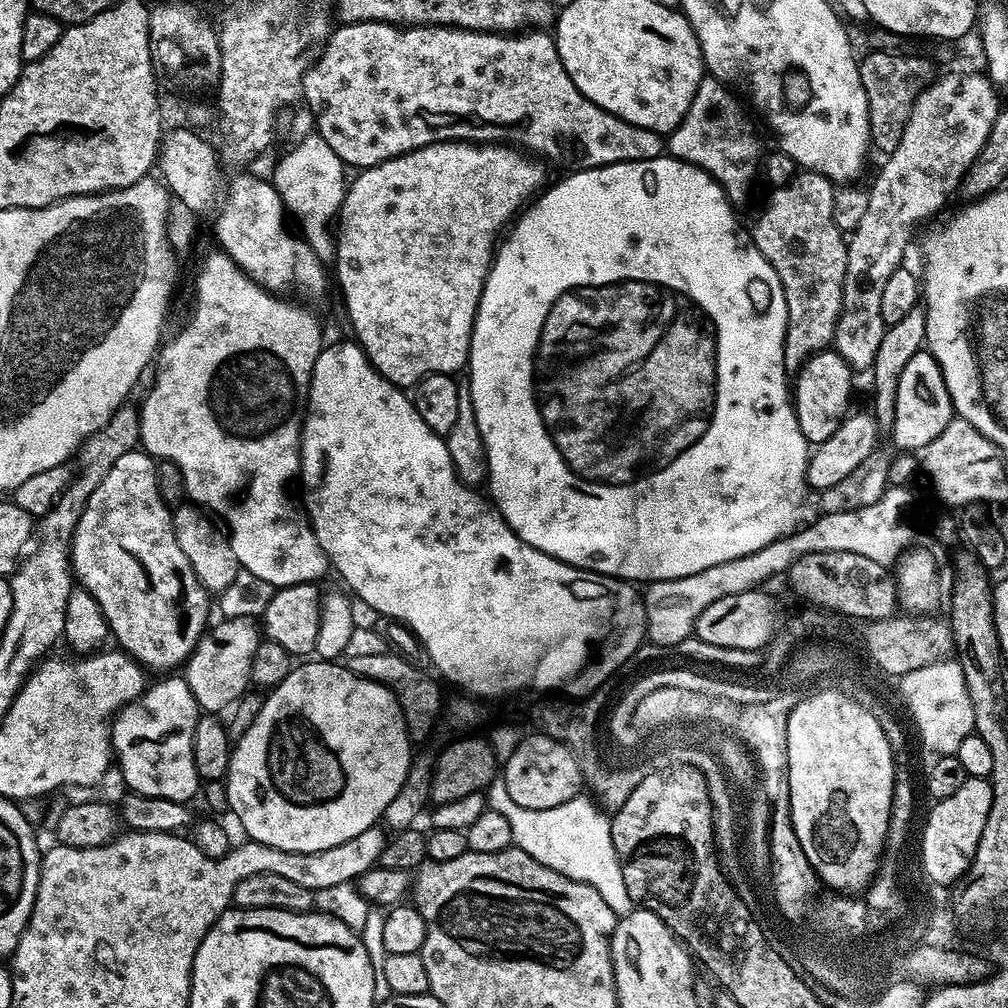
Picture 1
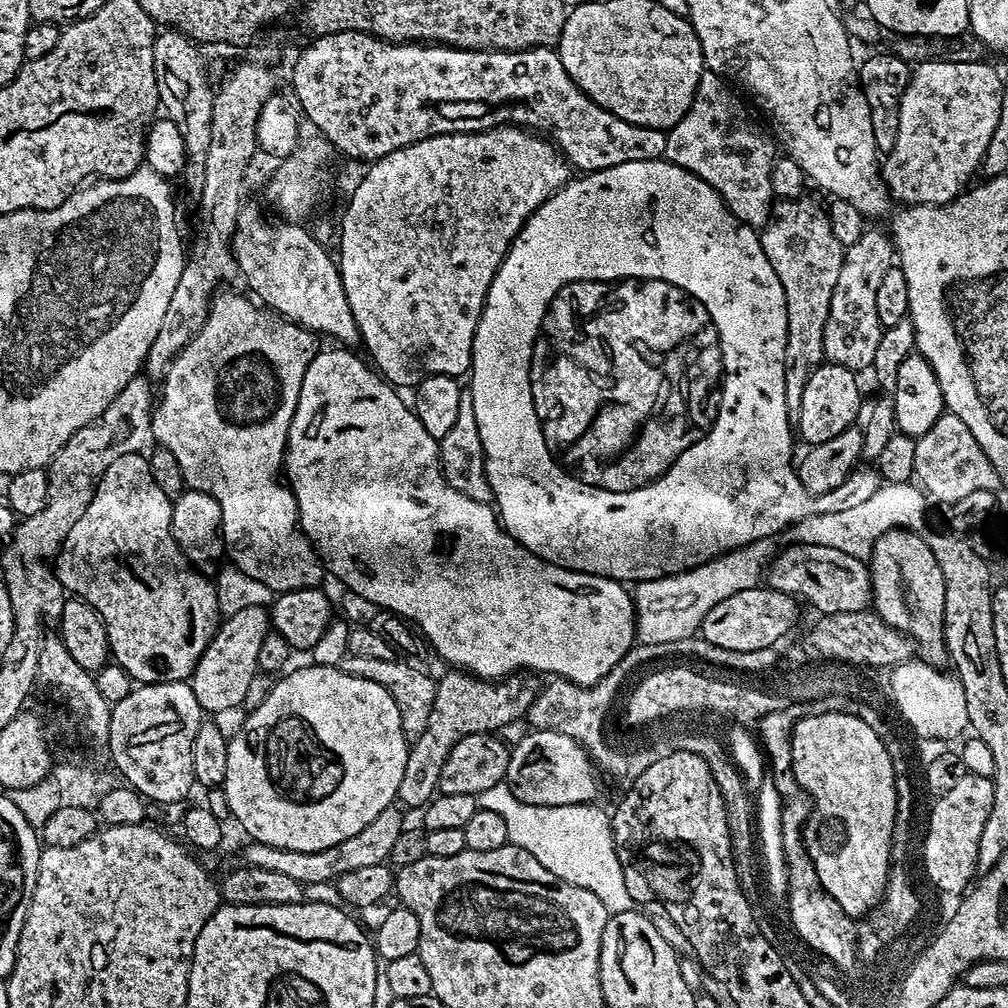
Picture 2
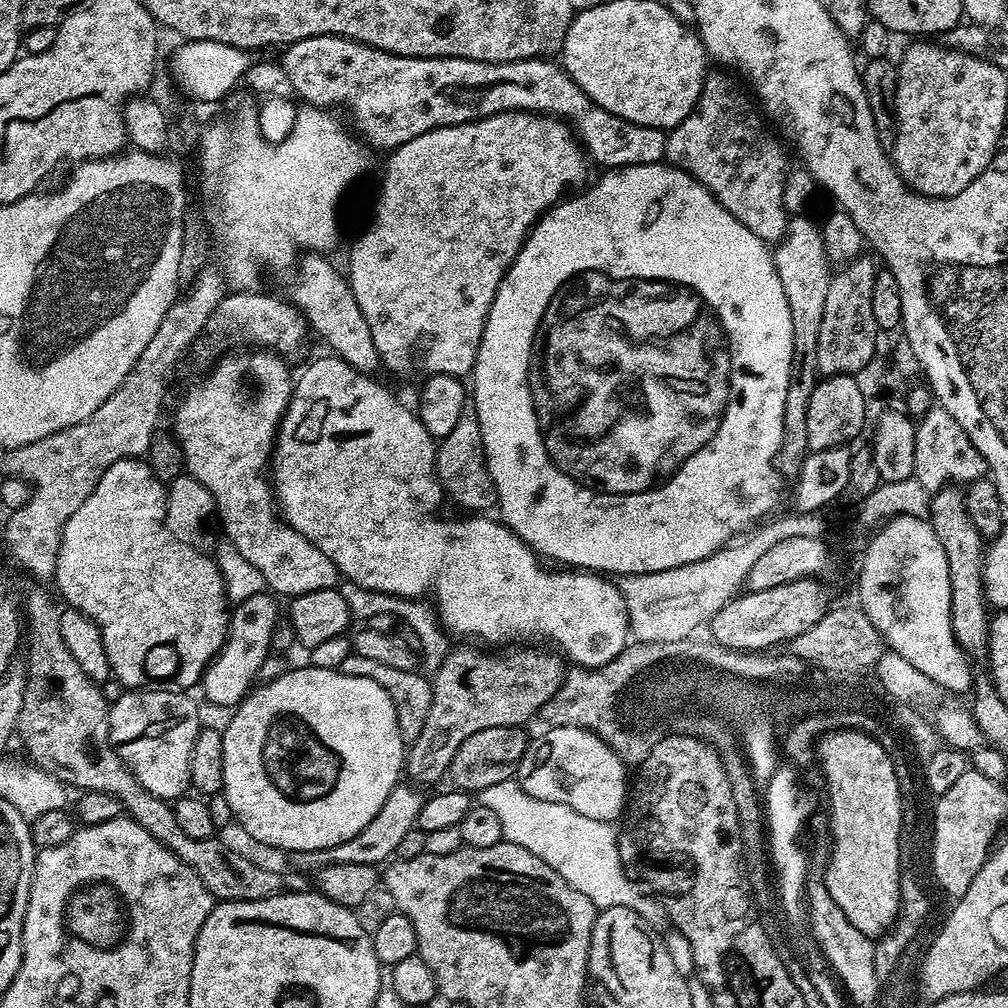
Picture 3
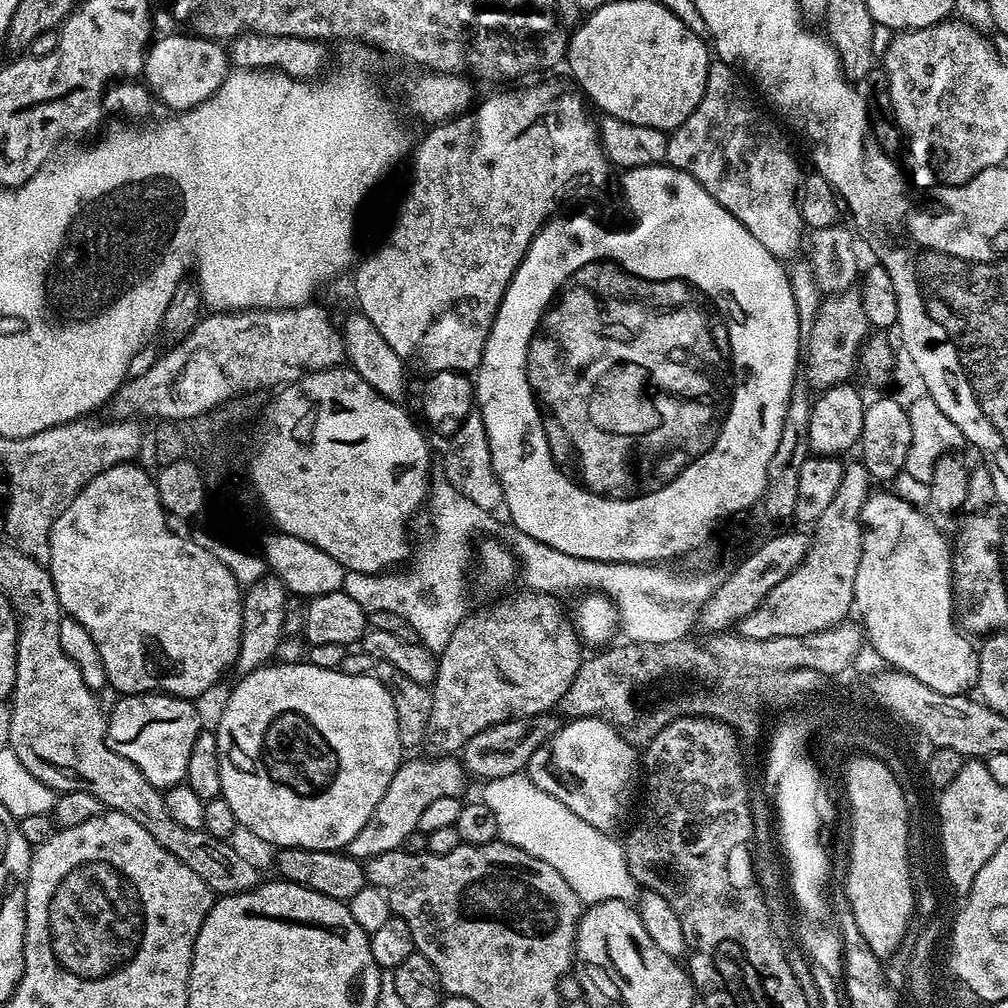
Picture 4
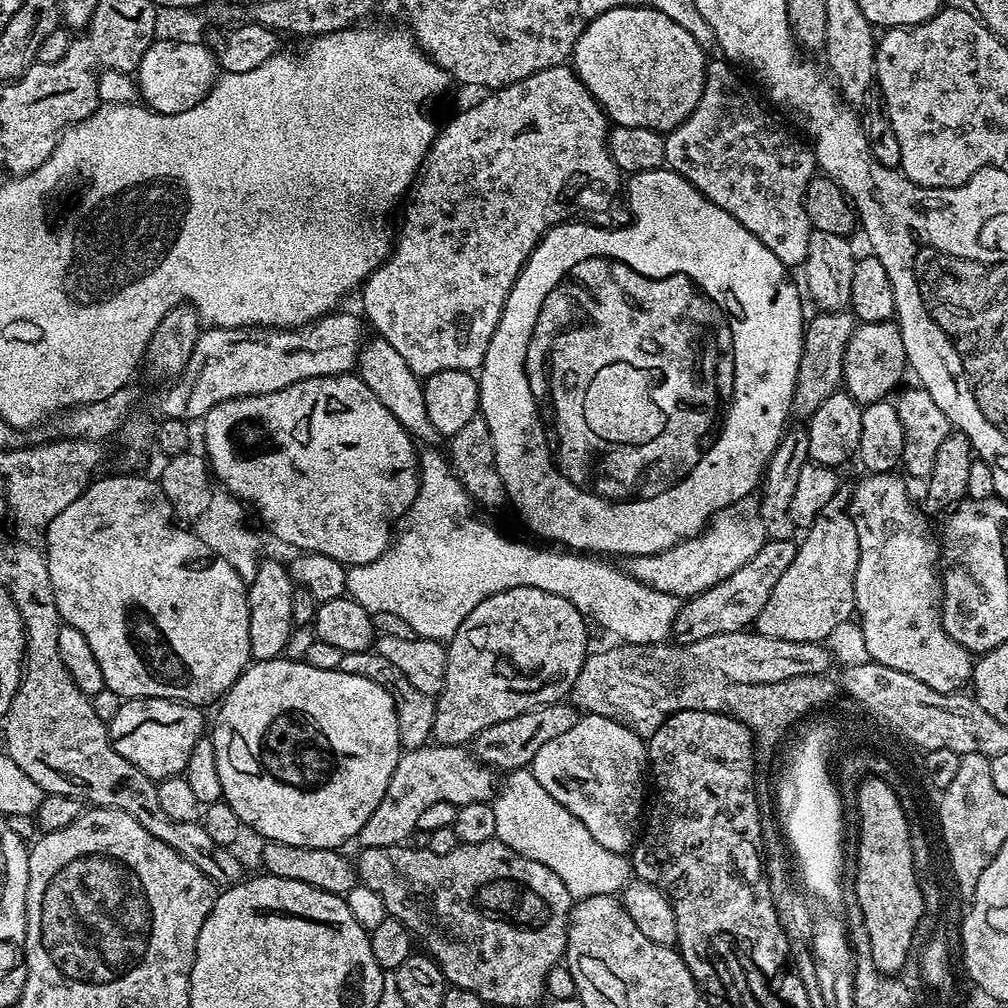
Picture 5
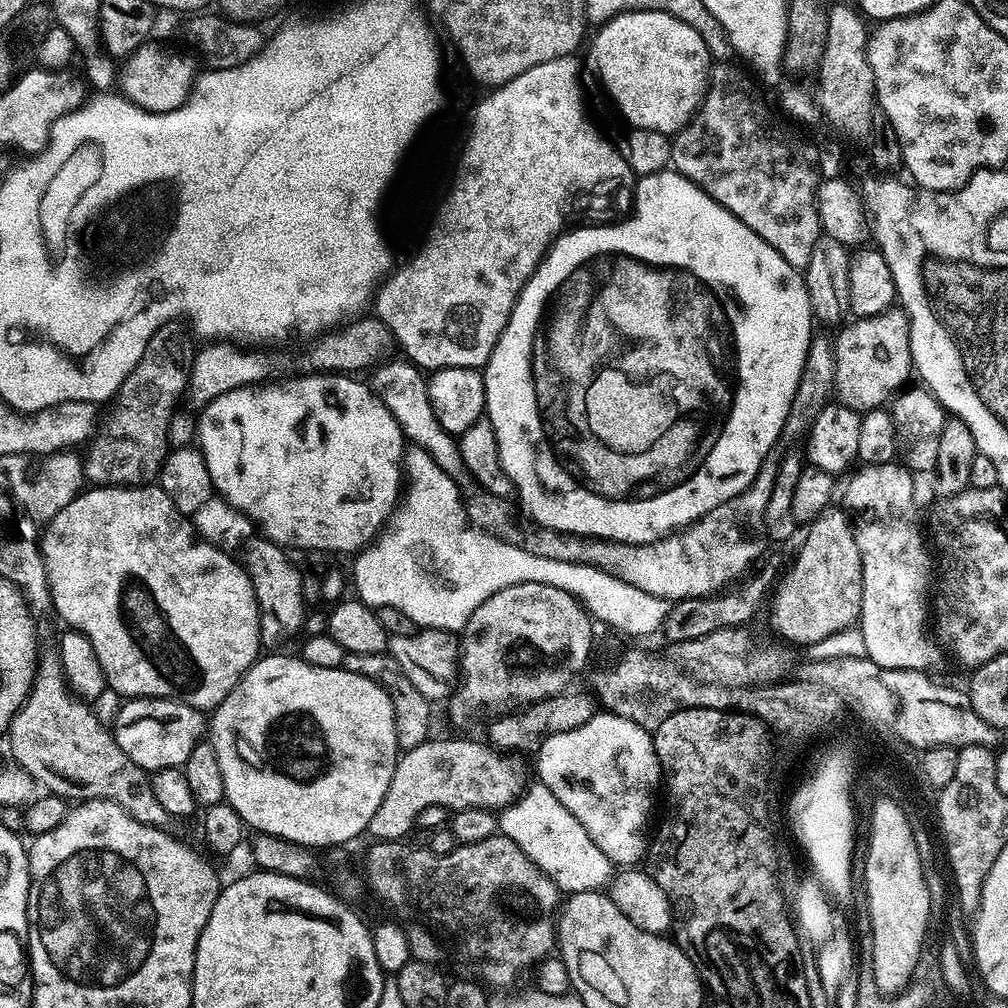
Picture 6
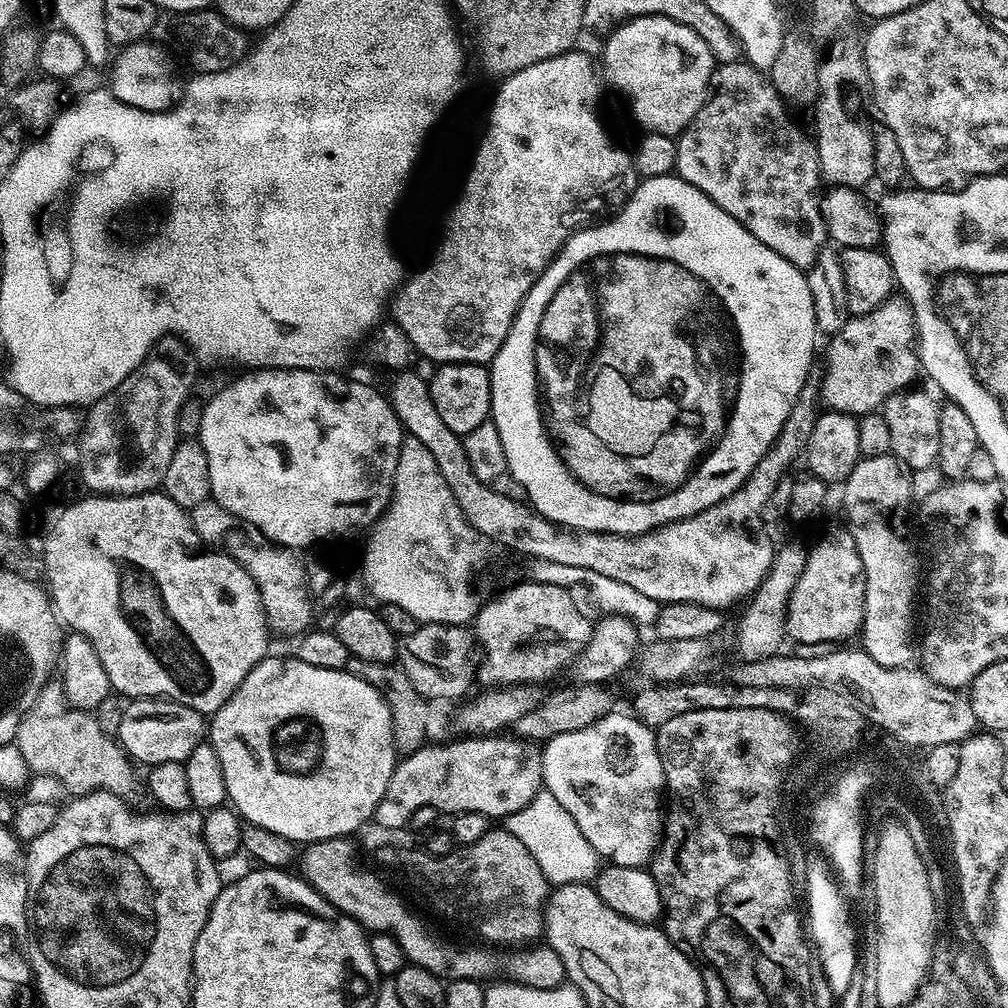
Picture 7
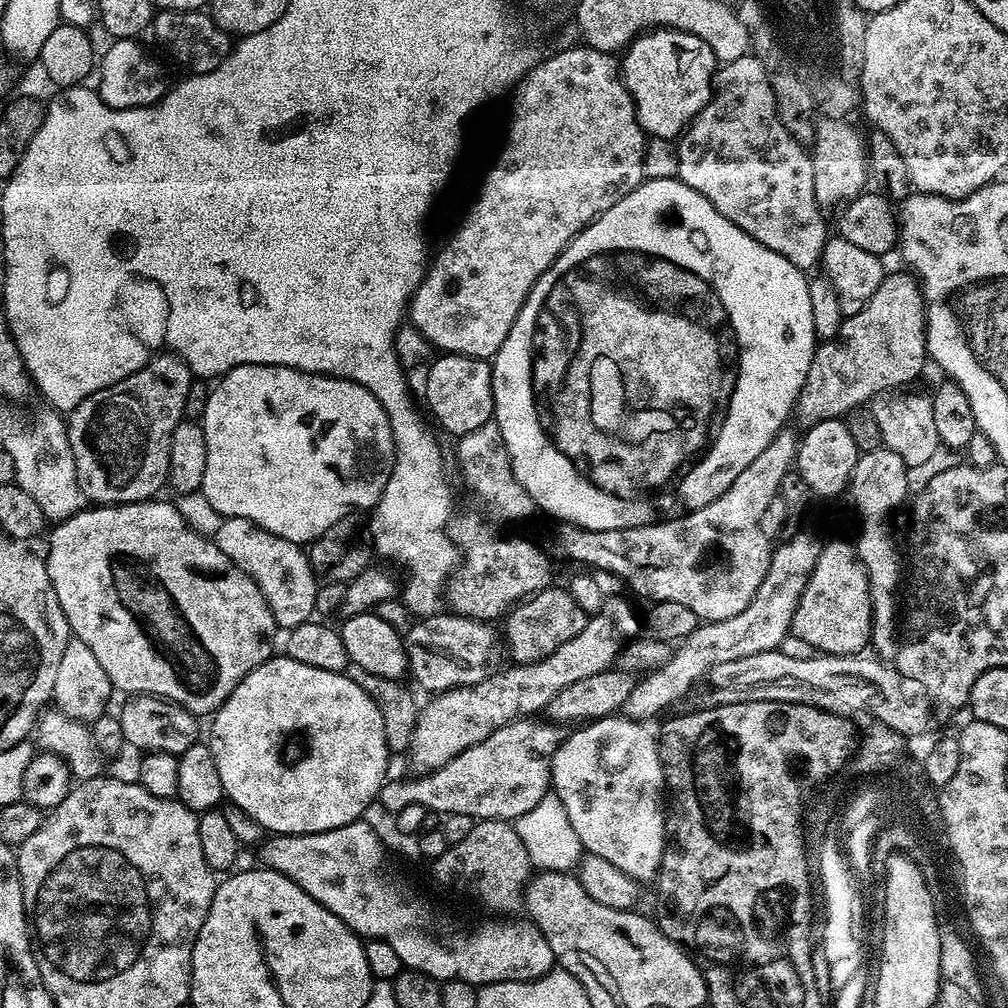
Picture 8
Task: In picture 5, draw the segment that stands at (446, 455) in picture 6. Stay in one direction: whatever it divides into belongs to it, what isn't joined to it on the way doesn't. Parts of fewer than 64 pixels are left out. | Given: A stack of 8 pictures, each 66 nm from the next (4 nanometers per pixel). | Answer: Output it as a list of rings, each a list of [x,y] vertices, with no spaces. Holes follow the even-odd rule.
[[[382,338],[375,339],[369,339],[360,349],[360,379],[366,386],[370,386],[370,390],[374,390],[378,402],[382,402],[382,406],[386,406],[386,410],[390,410],[390,414],[398,418],[398,422],[408,431],[409,436],[417,441],[437,439],[434,422],[430,422],[430,414],[426,414],[426,398],[421,377],[416,376],[410,366],[406,366],[406,358],[402,358],[402,354],[398,354],[398,350],[390,346],[390,342]]]

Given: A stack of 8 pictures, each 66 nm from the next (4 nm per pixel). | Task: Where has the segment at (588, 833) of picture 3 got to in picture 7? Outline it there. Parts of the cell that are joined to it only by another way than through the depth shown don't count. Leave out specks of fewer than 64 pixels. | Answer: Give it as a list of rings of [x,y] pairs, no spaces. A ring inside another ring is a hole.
[[[542,790],[522,810],[506,817],[506,827],[530,854],[534,854],[534,862],[542,866],[542,874],[548,880],[549,885],[559,886],[562,884],[583,884],[595,881],[598,873],[598,857],[590,842],[578,830],[578,822],[570,818],[566,806],[554,798],[546,790]]]

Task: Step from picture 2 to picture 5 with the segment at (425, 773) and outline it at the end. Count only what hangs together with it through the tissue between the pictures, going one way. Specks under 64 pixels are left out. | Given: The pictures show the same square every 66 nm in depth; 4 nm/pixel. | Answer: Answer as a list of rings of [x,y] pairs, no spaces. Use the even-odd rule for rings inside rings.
[[[518,586],[510,590],[502,590],[495,592],[493,596],[486,597],[482,602],[478,602],[478,606],[474,606],[474,610],[470,610],[470,614],[466,614],[462,626],[458,626],[458,630],[452,635],[451,641],[447,645],[446,678],[444,679],[444,689],[435,697],[436,717],[432,727],[432,740],[438,744],[464,746],[475,741],[476,735],[482,730],[486,730],[498,722],[506,722],[506,718],[518,718],[518,714],[529,712],[530,709],[543,704],[561,703],[571,693],[575,679],[578,678],[578,674],[583,668],[584,660],[590,653],[588,628],[584,623],[586,623],[584,613],[578,611],[566,598],[560,598],[558,594],[550,594],[546,590],[538,590],[534,586]]]

